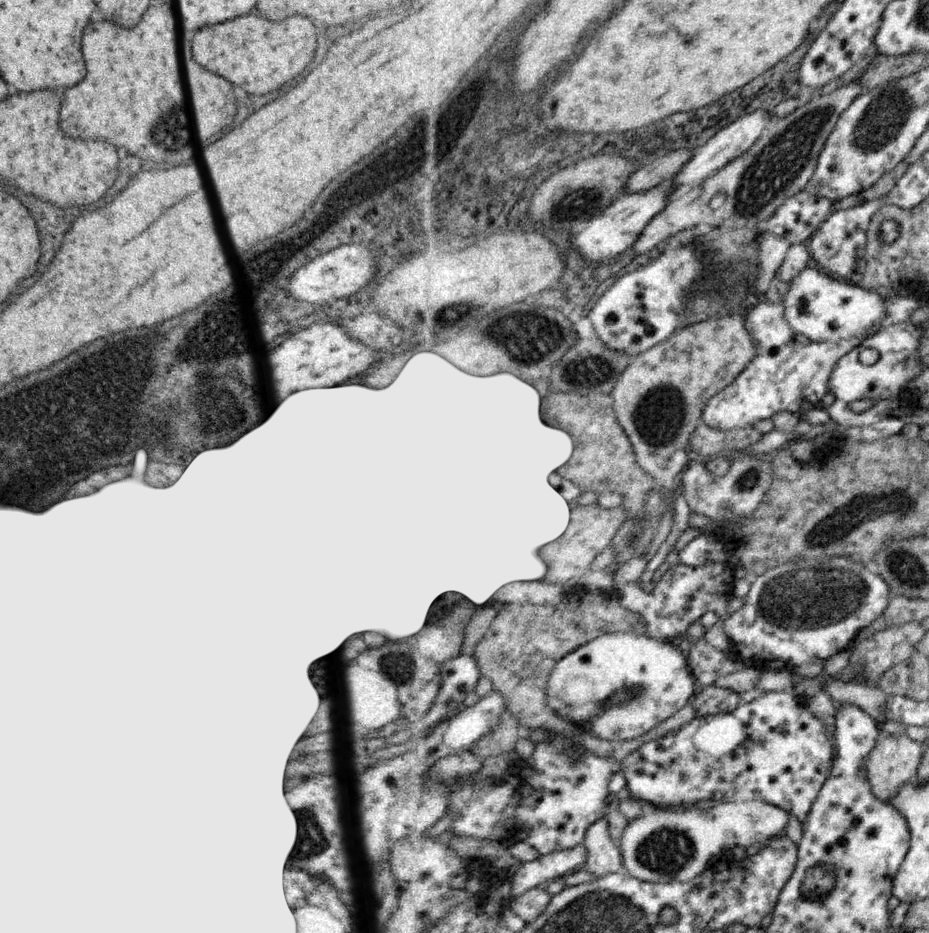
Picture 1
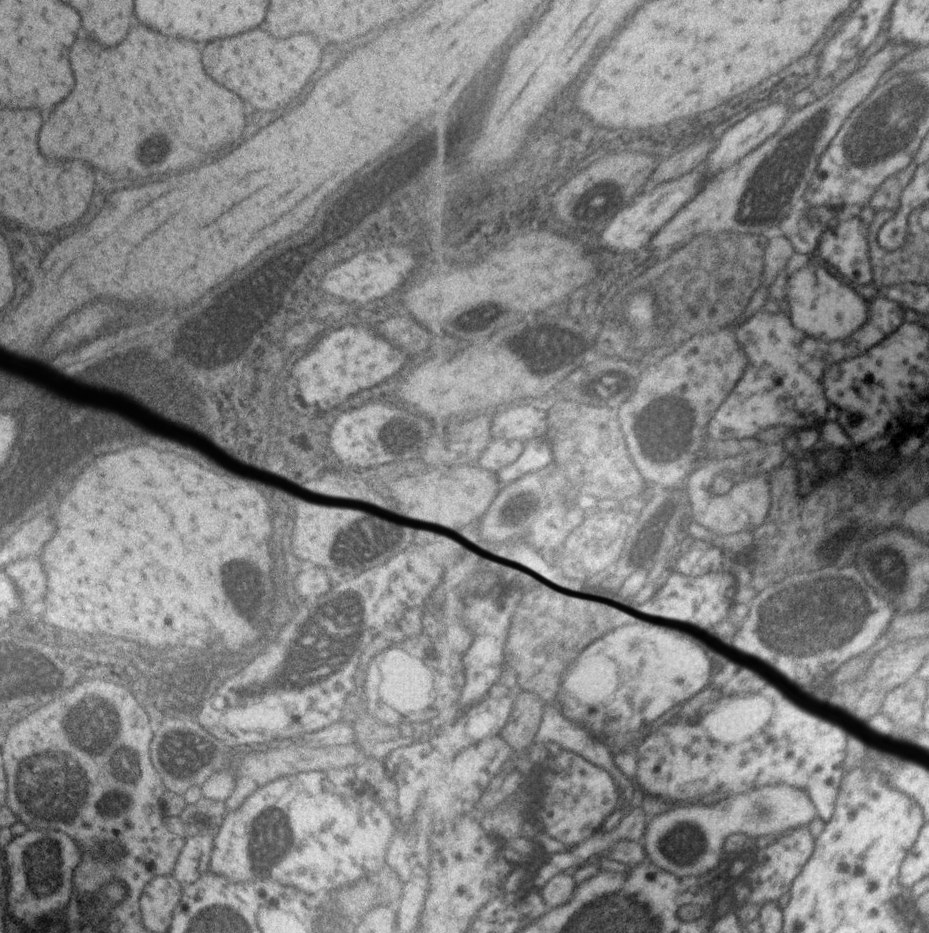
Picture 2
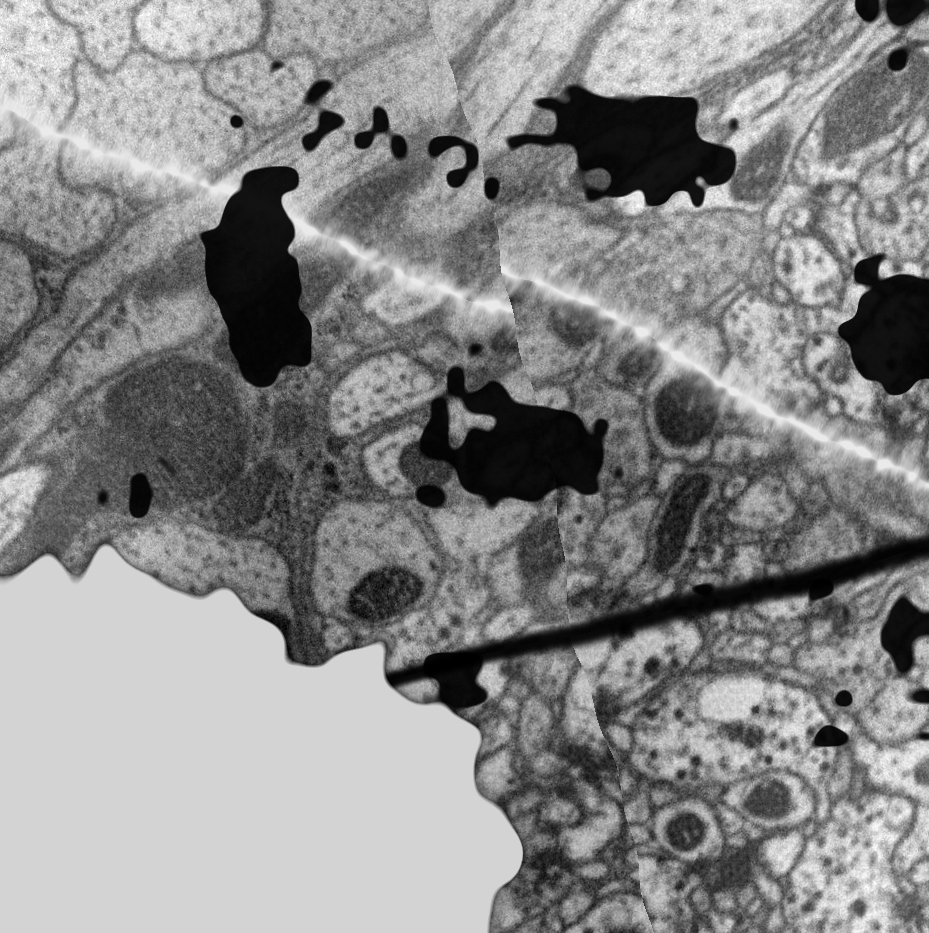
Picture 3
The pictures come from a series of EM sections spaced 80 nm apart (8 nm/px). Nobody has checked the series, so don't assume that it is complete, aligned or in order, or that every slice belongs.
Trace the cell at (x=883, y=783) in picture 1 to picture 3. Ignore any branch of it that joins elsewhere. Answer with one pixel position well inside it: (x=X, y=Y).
(x=902, y=712)

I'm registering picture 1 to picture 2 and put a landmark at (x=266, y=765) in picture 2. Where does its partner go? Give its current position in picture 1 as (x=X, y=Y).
(x=294, y=767)

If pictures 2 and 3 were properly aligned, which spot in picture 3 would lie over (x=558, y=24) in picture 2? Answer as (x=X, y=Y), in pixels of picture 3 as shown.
(x=545, y=1)

